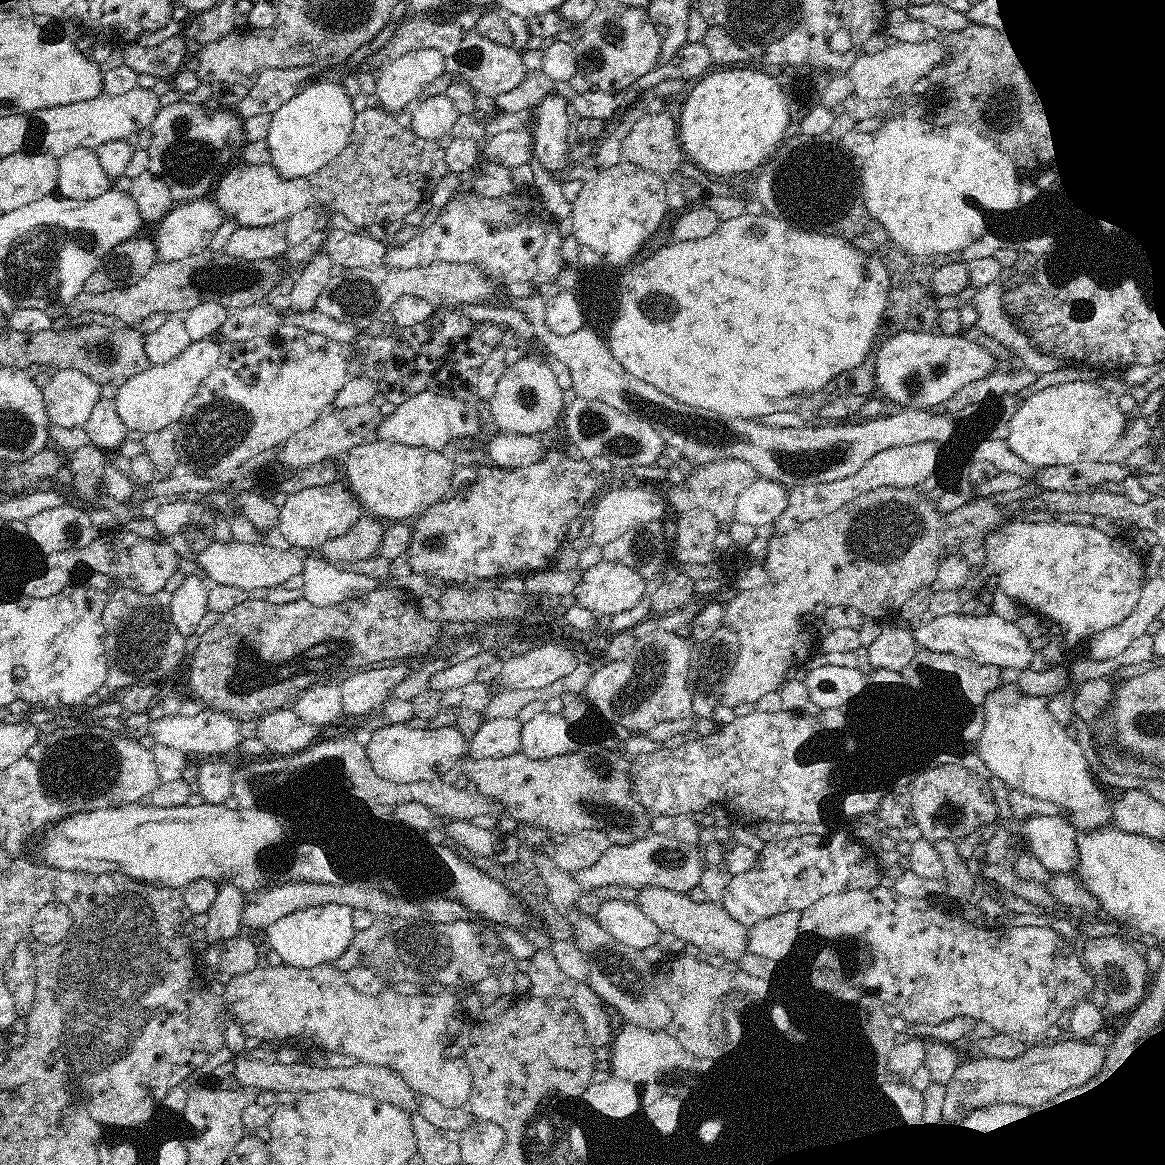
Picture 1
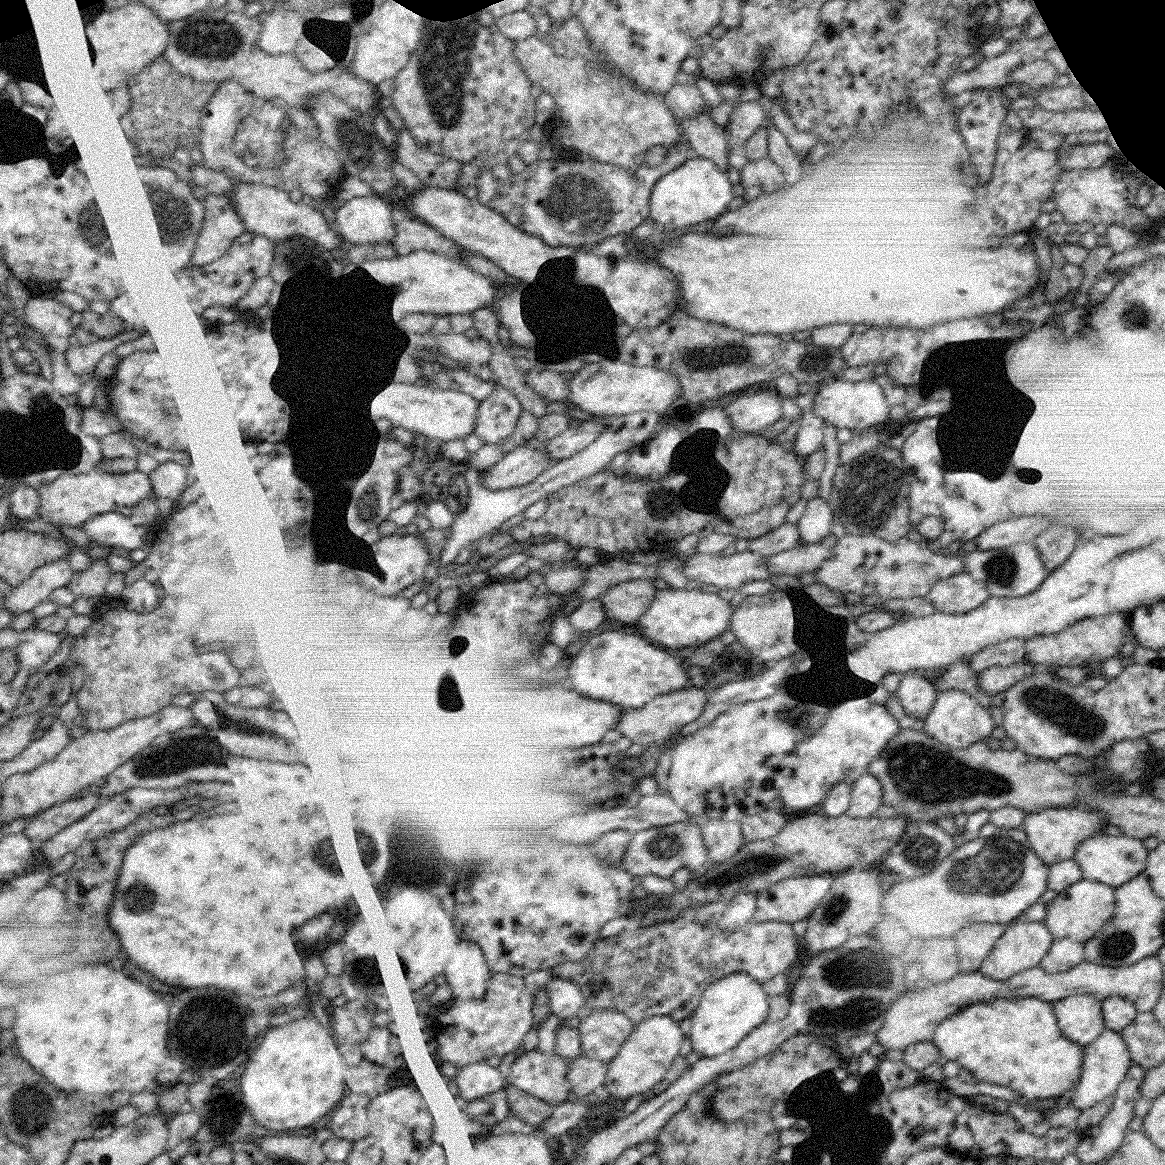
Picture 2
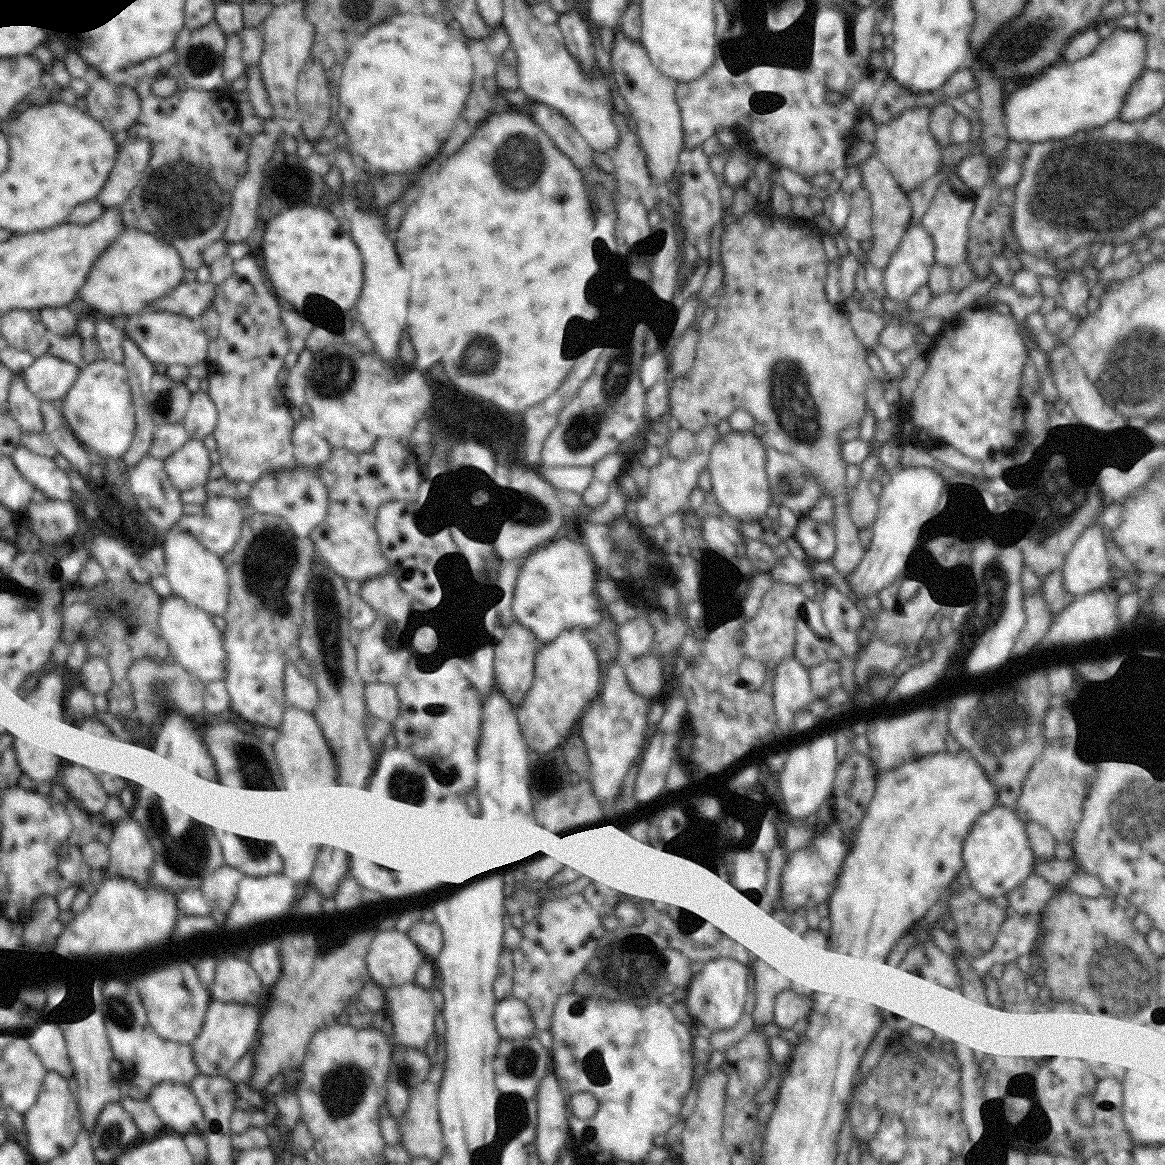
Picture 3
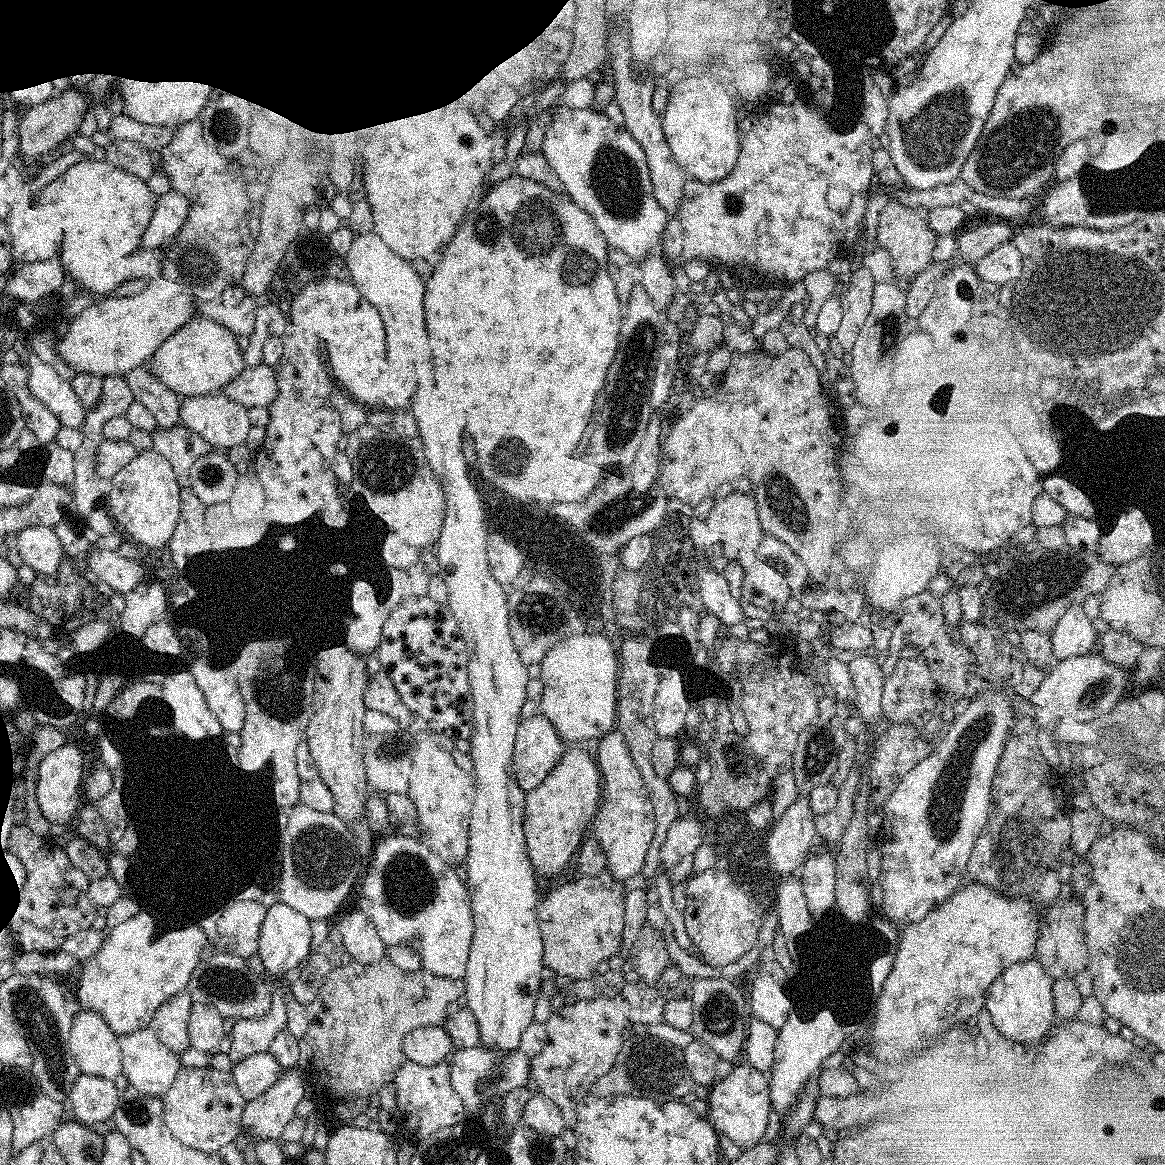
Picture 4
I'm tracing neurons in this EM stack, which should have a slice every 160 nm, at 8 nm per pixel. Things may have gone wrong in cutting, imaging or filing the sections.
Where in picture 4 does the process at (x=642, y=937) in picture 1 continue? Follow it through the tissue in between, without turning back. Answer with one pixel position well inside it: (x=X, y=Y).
(x=1074, y=635)

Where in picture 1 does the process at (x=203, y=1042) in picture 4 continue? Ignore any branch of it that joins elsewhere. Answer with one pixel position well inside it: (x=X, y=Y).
(x=81, y=176)

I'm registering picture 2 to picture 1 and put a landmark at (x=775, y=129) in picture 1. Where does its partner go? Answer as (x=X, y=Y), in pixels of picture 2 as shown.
(x=256, y=1086)

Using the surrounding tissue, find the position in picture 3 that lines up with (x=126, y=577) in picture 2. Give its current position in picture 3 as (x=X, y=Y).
(x=847, y=261)

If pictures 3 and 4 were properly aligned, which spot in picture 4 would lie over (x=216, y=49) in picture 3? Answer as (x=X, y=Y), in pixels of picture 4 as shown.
(x=235, y=115)

